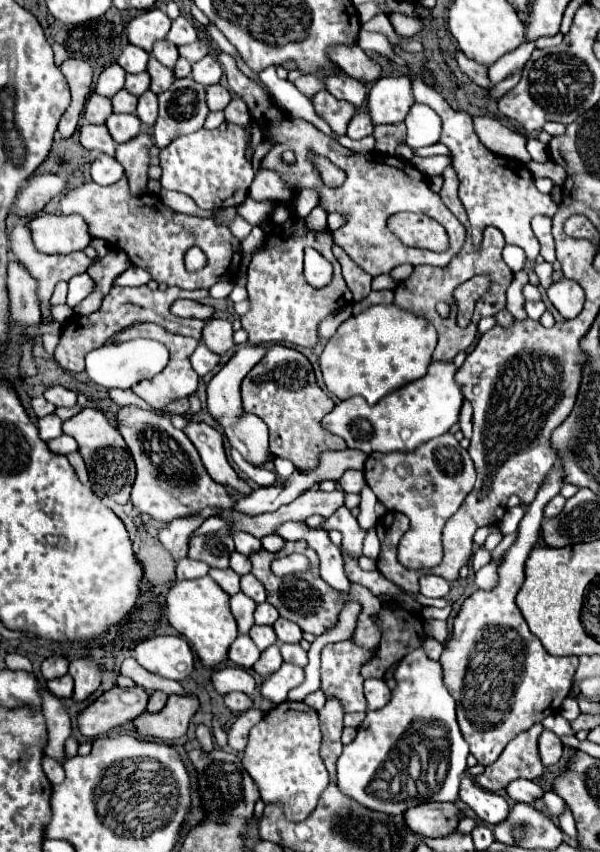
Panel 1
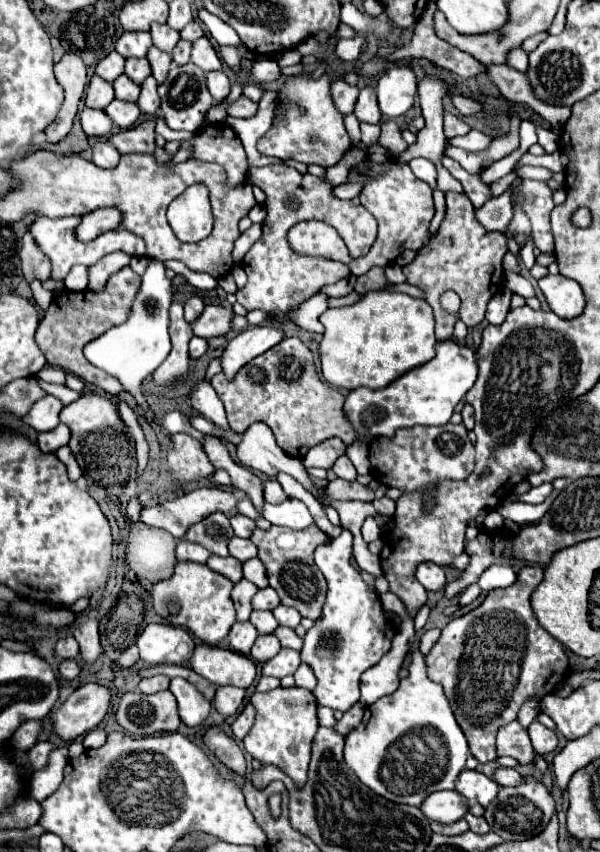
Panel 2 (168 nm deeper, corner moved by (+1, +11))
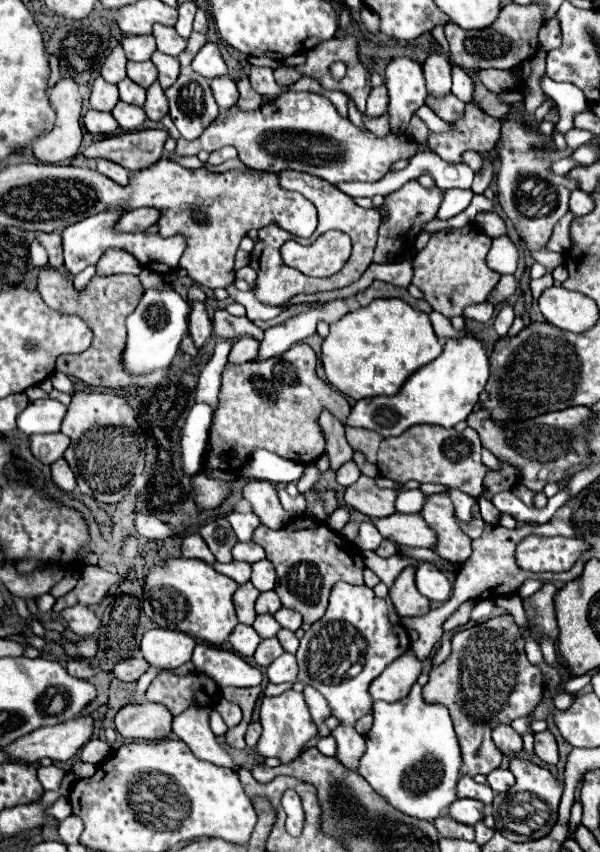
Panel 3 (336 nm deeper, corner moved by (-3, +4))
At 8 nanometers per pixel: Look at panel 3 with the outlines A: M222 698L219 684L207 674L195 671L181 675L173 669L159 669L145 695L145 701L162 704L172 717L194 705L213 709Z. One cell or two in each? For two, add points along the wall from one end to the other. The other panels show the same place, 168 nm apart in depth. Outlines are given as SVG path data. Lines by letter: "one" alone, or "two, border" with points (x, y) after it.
A: one

